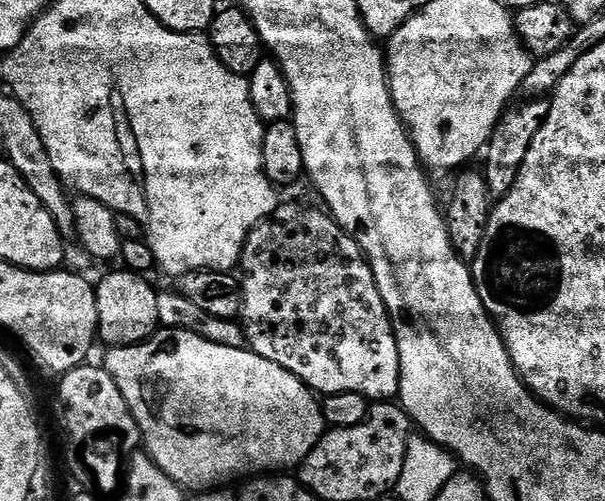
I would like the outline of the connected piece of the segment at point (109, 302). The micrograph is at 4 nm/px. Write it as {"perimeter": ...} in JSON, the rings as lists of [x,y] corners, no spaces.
{"perimeter":[[[120,271],[121,273],[109,273],[101,282],[96,282],[97,290],[97,332],[100,340],[106,341],[106,346],[137,345],[140,341],[153,336],[160,326],[159,303],[157,302],[158,290],[153,290],[145,282],[146,278],[140,273]]]}

